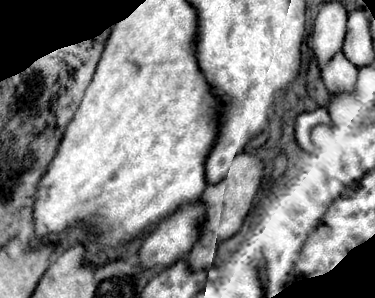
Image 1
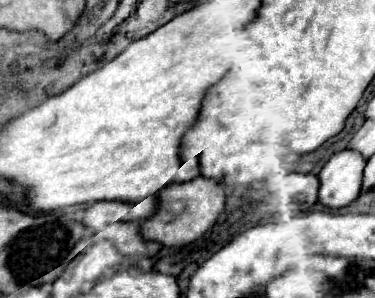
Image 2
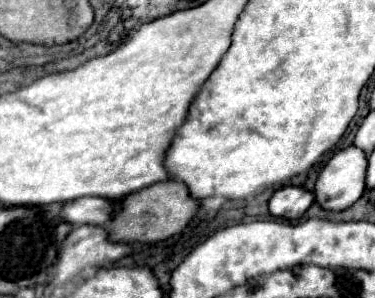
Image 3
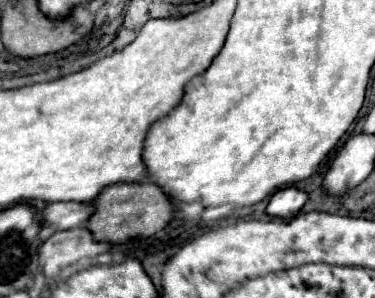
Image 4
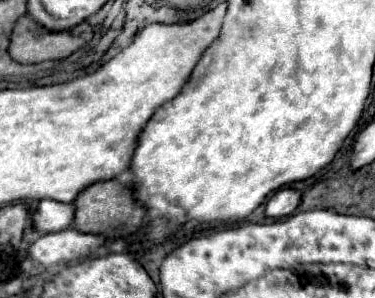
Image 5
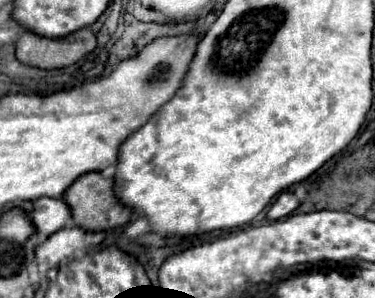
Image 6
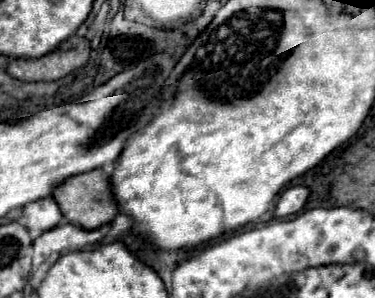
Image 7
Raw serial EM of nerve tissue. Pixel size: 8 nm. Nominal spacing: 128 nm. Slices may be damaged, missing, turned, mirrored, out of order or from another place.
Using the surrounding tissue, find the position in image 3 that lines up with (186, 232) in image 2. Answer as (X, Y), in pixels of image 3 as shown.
(175, 233)

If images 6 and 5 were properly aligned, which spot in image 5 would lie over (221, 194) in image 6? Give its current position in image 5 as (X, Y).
(216, 196)

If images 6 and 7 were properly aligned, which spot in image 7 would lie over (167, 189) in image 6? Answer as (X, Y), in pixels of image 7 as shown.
(177, 189)

